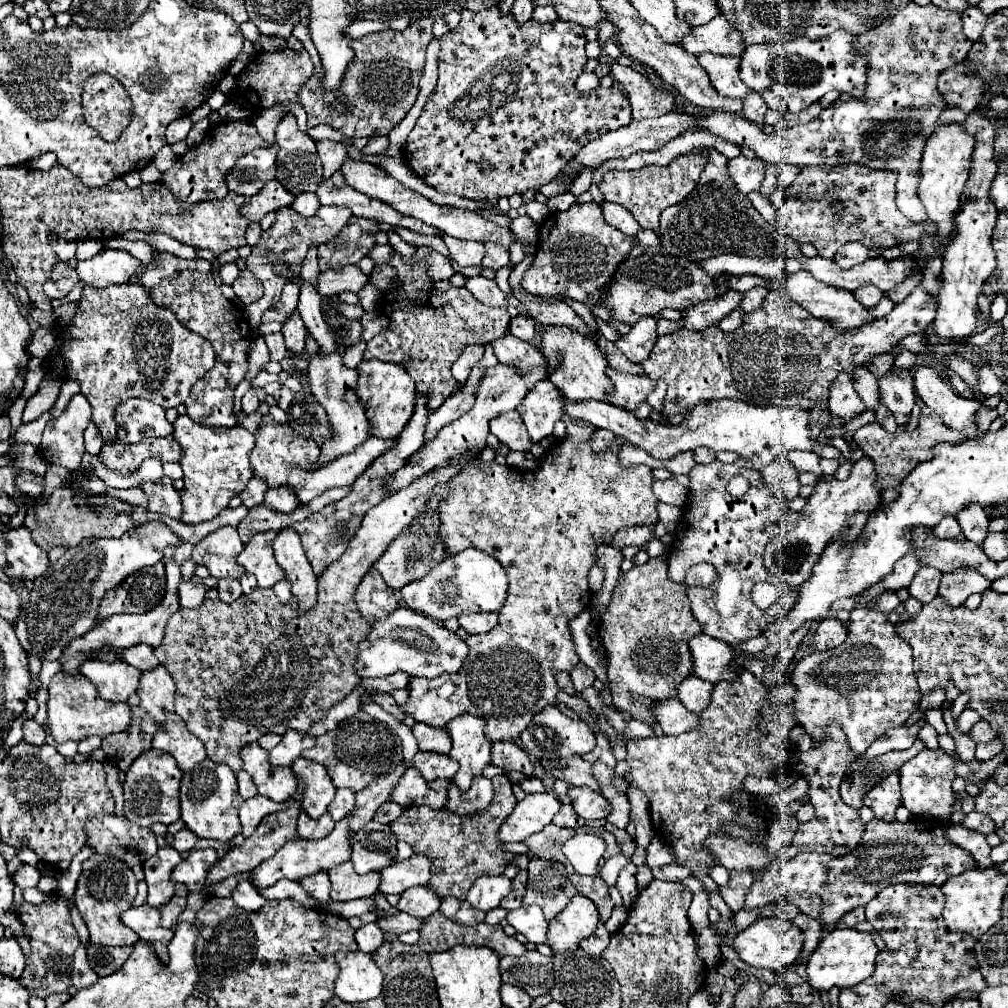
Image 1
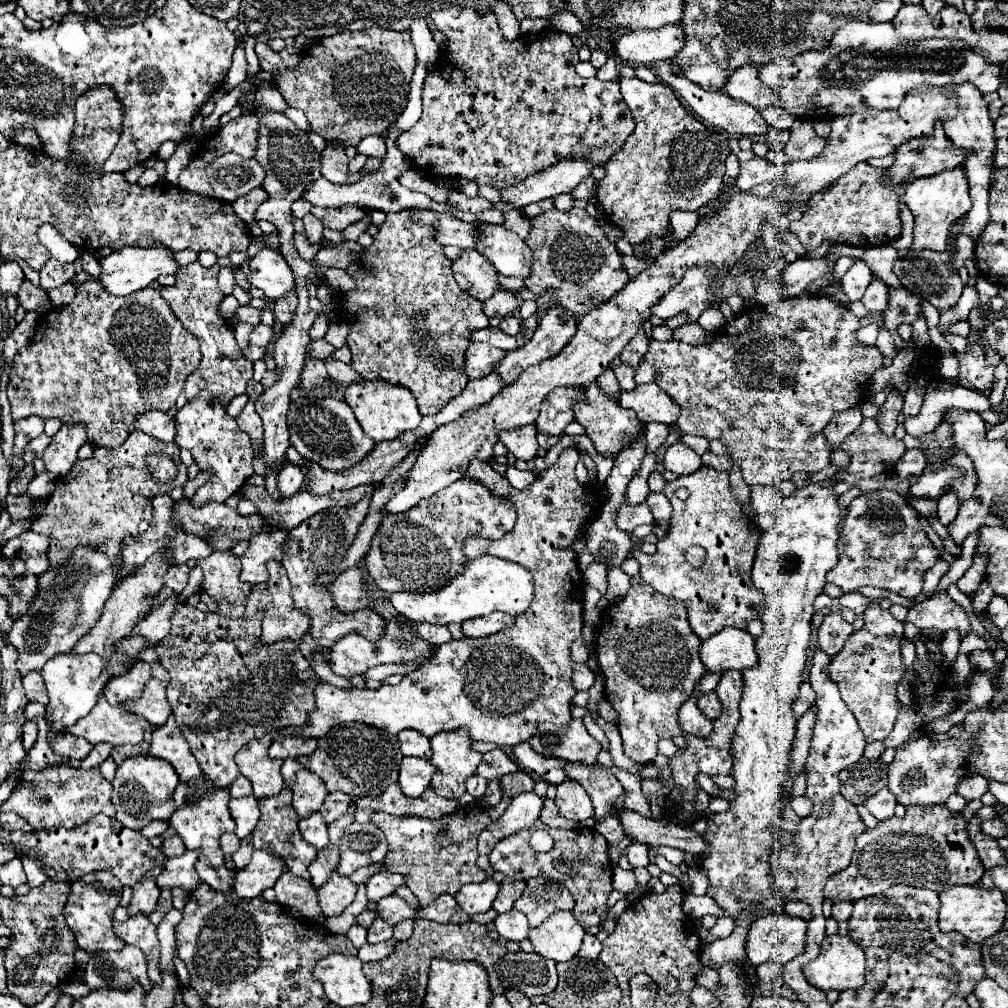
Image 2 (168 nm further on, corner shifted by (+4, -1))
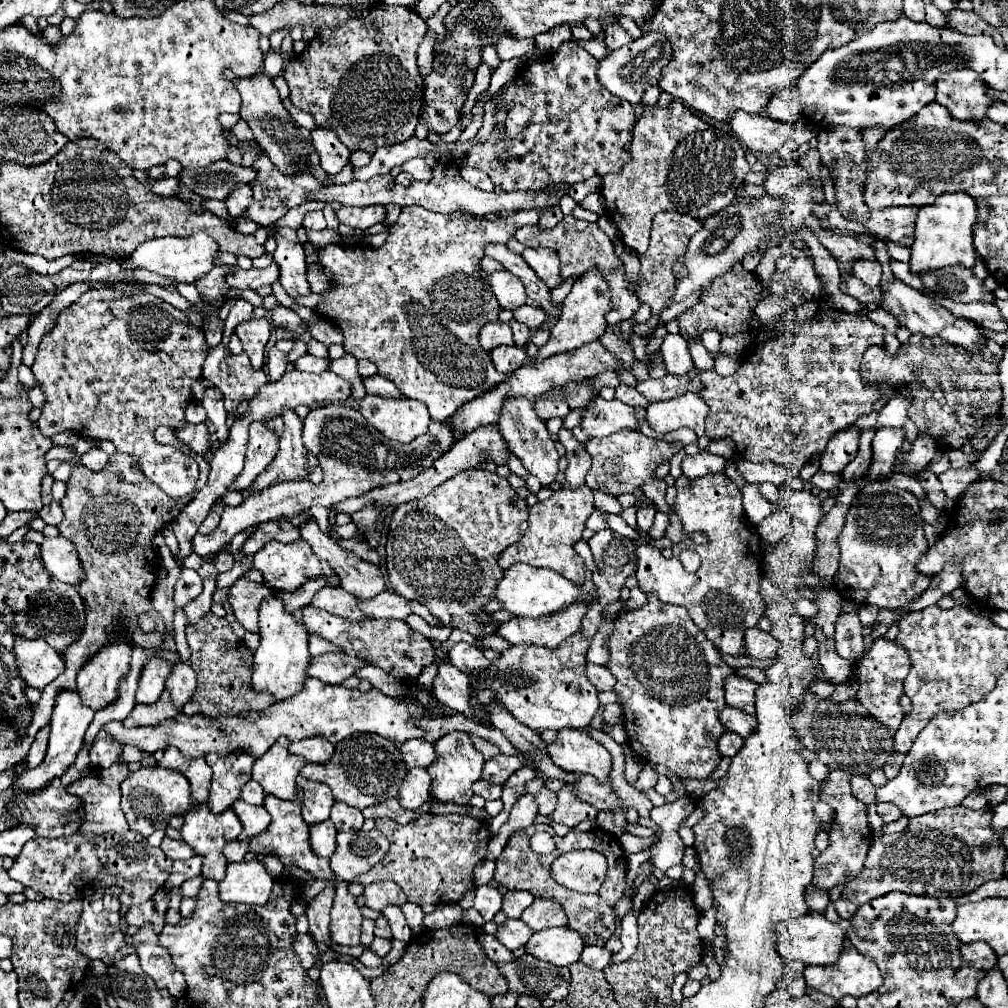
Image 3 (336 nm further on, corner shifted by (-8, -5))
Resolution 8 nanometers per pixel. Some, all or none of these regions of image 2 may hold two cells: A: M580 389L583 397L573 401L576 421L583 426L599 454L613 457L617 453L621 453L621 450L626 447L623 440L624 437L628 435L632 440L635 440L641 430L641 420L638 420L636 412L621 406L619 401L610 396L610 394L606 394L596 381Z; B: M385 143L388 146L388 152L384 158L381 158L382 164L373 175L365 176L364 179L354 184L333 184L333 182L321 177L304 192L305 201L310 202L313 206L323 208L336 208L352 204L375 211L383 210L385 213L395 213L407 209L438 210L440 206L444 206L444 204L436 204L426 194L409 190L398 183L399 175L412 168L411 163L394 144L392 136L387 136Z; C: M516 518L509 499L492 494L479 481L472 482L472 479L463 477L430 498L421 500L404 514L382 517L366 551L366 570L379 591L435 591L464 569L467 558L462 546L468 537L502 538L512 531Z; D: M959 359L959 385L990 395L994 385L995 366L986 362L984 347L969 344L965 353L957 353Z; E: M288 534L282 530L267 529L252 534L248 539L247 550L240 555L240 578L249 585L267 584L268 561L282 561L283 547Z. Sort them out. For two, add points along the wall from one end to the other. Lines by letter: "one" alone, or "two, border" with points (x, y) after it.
A: one
B: one
C: one
D: one
E: one

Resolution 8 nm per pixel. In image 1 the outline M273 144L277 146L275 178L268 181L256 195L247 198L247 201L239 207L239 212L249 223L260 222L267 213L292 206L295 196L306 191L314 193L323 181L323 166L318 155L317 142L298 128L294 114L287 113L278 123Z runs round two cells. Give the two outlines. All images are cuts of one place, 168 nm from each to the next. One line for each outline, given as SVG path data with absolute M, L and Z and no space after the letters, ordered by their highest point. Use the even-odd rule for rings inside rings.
M287 113L278 123L273 144L277 146L276 181L292 193L292 196L317 191L323 181L323 166L318 155L317 142L298 128L294 114Z
M274 178L268 181L256 195L247 198L247 201L239 207L239 212L249 223L256 223L260 222L267 213L292 206L294 199L295 196L292 196L292 193Z

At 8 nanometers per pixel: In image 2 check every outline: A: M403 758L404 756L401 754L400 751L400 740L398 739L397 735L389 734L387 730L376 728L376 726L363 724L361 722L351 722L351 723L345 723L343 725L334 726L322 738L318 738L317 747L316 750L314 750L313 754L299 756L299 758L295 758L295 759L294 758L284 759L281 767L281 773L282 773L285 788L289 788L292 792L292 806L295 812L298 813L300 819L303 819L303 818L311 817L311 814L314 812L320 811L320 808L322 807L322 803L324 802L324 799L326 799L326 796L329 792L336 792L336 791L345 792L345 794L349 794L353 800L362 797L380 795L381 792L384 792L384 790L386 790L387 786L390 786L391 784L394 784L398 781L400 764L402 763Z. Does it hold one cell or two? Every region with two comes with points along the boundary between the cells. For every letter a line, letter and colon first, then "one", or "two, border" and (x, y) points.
A: two, border (295, 759), (305, 768), (315, 773), (329, 791)

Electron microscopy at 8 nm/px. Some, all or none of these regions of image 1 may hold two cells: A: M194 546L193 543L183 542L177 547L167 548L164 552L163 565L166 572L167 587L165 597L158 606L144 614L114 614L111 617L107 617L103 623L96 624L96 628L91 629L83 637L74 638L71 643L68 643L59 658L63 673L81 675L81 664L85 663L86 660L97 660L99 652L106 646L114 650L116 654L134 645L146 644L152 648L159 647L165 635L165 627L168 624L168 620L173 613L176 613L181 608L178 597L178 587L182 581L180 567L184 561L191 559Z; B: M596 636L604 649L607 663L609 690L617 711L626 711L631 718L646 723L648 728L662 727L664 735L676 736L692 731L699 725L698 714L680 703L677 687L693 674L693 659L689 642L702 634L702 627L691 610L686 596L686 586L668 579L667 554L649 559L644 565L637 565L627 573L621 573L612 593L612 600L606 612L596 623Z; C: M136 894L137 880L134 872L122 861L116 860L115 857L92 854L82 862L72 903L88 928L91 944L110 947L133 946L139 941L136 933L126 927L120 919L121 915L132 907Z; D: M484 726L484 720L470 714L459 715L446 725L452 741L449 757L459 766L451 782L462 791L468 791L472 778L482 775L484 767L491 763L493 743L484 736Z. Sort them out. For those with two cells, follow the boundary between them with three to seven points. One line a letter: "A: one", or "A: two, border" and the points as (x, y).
A: one
B: two, border (676, 698), (655, 702), (650, 707), (652, 714), (659, 724)
C: one
D: one

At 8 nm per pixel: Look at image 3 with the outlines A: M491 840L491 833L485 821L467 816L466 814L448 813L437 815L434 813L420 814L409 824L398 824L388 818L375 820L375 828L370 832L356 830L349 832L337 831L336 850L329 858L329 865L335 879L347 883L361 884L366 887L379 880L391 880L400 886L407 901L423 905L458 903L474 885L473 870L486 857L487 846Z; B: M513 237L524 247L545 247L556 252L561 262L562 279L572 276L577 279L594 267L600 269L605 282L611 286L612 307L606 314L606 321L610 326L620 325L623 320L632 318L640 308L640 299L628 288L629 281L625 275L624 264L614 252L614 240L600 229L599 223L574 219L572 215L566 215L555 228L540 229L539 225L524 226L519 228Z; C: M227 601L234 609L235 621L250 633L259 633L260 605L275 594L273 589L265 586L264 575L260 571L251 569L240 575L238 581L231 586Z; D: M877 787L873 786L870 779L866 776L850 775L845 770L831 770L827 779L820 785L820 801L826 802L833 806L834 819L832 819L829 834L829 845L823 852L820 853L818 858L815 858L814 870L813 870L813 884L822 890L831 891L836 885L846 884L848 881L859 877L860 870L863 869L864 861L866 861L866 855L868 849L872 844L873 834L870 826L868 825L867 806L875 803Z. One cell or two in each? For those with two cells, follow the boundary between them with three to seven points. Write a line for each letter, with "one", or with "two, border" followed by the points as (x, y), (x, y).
A: two, border (375, 827), (383, 834), (389, 844), (389, 848), (376, 863), (356, 876), (351, 882)
B: one
C: one
D: two, border (851, 775), (849, 779), (851, 793), (865, 805)

